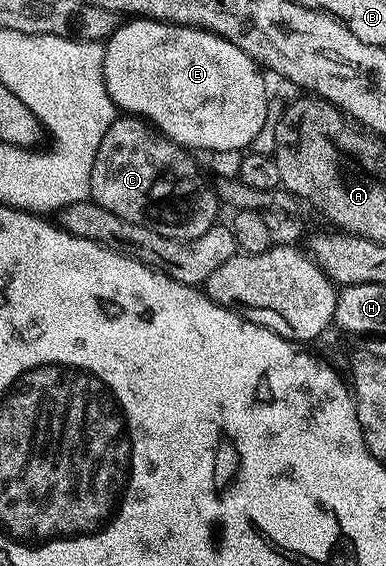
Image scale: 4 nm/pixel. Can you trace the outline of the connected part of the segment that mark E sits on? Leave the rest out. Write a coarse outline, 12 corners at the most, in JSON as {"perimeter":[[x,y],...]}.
{"perimeter":[[129,18],[107,94],[198,153],[240,153],[266,73],[227,38]]}

